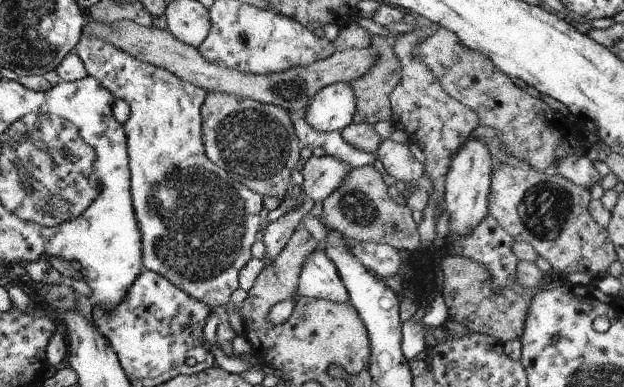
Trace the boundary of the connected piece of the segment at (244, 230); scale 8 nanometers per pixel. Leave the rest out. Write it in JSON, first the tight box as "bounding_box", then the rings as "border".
{"bounding_box":[75,35,264,308],"border":[[[81,35],[80,40],[75,45],[75,49],[75,54],[79,56],[88,75],[100,82],[114,99],[121,99],[121,101],[125,101],[129,105],[129,115],[127,120],[122,123],[122,128],[126,137],[126,154],[130,173],[130,198],[136,224],[139,227],[139,231],[141,231],[142,269],[151,270],[162,275],[167,281],[175,285],[176,288],[181,288],[188,296],[202,301],[209,307],[214,305],[218,308],[221,307],[230,299],[231,292],[238,287],[238,271],[250,260],[249,247],[253,245],[256,239],[259,239],[257,233],[264,222],[259,218],[259,211],[262,208],[261,196],[253,193],[251,189],[245,188],[243,184],[237,183],[229,173],[215,165],[212,161],[209,161],[205,155],[200,132],[200,107],[206,96],[204,89],[175,77],[175,74],[166,69],[139,61],[133,56],[127,55],[120,49],[113,47],[111,44],[106,44],[92,36],[86,38]]]}

